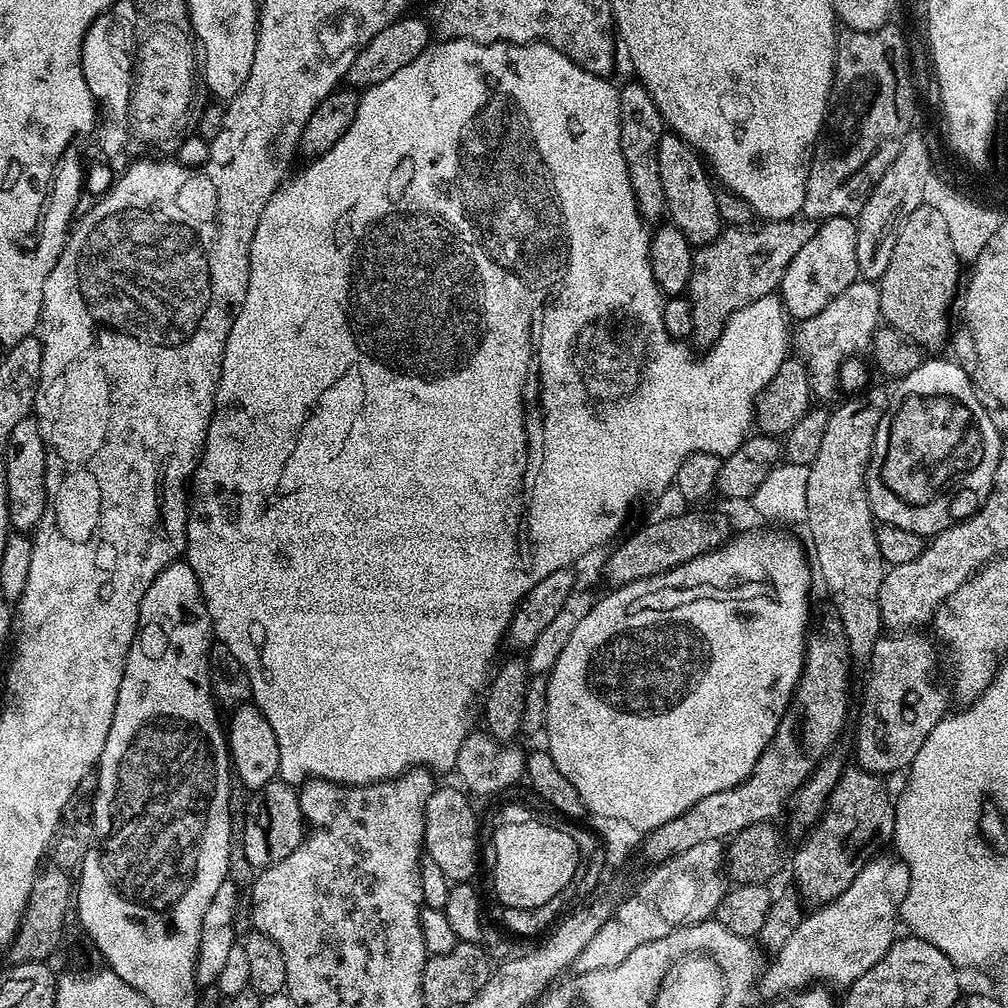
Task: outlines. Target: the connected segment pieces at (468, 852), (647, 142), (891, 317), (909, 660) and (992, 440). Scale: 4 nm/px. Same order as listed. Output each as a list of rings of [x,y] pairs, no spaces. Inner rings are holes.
[[[433,787],[426,802],[423,851],[427,859],[433,860],[442,874],[446,874],[448,881],[468,882],[480,864],[480,824],[472,809],[473,801],[459,787],[456,788]]]
[[[639,82],[623,85],[618,94],[618,126],[622,142],[622,158],[626,158],[626,170],[630,174],[630,186],[634,190],[636,205],[645,222],[660,222],[665,219],[662,174],[658,170],[658,142],[664,137],[666,125],[654,98]]]
[[[920,204],[898,230],[890,266],[878,282],[880,314],[885,325],[900,329],[925,350],[940,348],[948,340],[948,311],[962,288],[962,261],[950,242],[949,227],[940,210]]]
[[[905,630],[881,635],[870,656],[860,721],[856,724],[855,760],[868,772],[885,774],[907,770],[914,762],[914,754],[922,750],[922,742],[926,742],[930,730],[934,730],[949,711],[949,689],[947,692],[936,681],[937,645],[931,635],[922,633]]]
[[[925,359],[924,363],[918,366],[918,370],[914,370],[910,374],[899,377],[900,384],[895,389],[891,389],[891,400],[886,406],[885,414],[882,416],[881,422],[878,424],[877,436],[873,442],[872,457],[869,460],[867,482],[869,504],[872,507],[872,513],[880,524],[889,524],[890,526],[902,527],[904,530],[913,531],[925,538],[937,536],[942,530],[946,530],[950,525],[958,523],[960,520],[966,520],[969,516],[973,516],[978,509],[986,502],[986,498],[992,489],[994,482],[994,470],[1000,461],[1000,441],[1002,433],[996,429],[996,424],[992,421],[990,413],[984,409],[982,401],[976,397],[976,392],[972,389],[972,380],[955,364],[952,360],[932,360]]]

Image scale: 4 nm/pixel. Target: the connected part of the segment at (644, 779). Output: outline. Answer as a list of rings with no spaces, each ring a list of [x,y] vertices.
[[[780,526],[764,527],[768,528],[756,528],[741,536],[733,535],[720,548],[674,570],[605,591],[605,596],[593,603],[590,614],[578,622],[574,634],[570,634],[570,642],[562,646],[562,655],[546,676],[546,751],[550,758],[554,758],[554,766],[574,782],[574,790],[578,790],[585,809],[591,815],[620,818],[641,830],[662,826],[690,810],[694,802],[702,802],[702,798],[709,794],[730,790],[747,780],[762,750],[766,750],[770,738],[774,738],[774,730],[778,730],[778,722],[788,710],[792,691],[796,689],[804,669],[806,641],[810,635],[808,591],[812,588],[814,572],[812,568],[808,569],[809,557],[808,560],[804,557],[804,548],[788,533],[791,531]]]

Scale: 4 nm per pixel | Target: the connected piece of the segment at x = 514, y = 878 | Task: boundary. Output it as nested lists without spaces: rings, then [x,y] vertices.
[[[537,818],[514,821],[510,825],[500,824],[497,827],[496,837],[492,840],[492,852],[496,861],[492,864],[492,888],[501,901],[503,907],[533,908],[542,906],[574,878],[574,870],[580,865],[581,857],[570,834],[564,832],[563,827],[555,828],[552,824],[543,824]]]

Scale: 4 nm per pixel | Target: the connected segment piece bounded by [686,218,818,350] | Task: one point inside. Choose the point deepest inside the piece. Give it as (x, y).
(743, 264)

